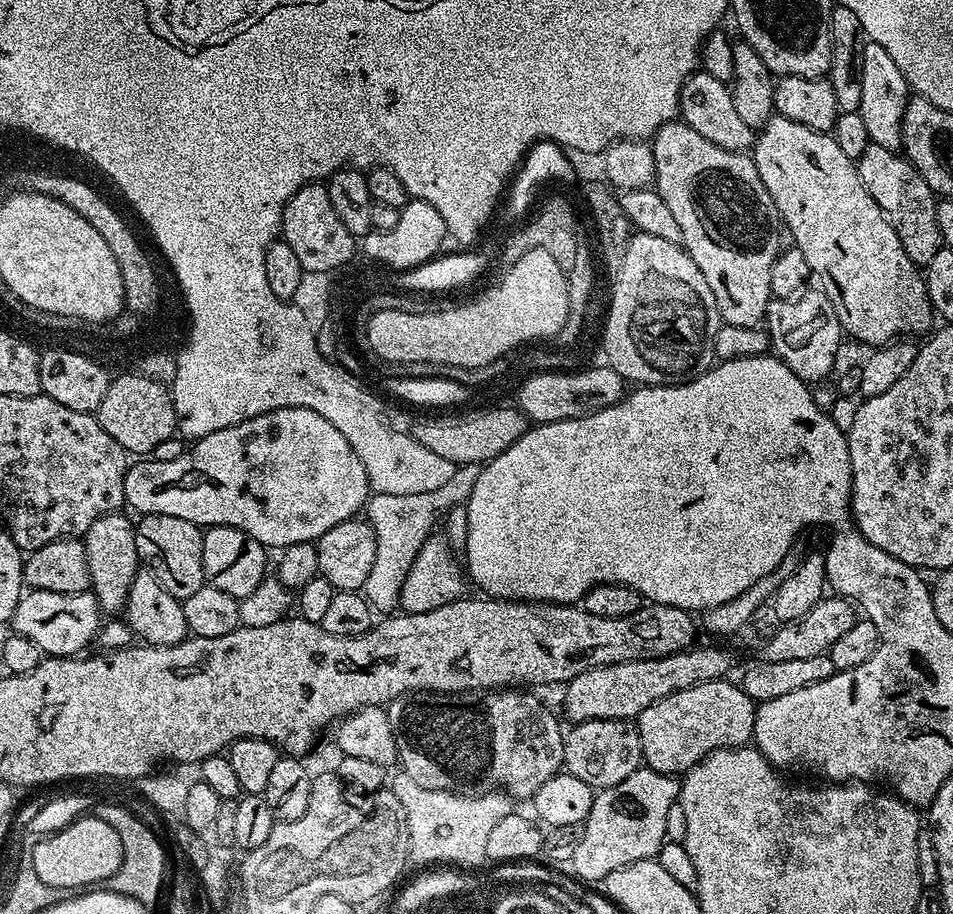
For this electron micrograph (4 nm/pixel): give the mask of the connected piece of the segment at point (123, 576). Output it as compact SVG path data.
M111 512L108 516L98 518L98 522L90 526L90 530L84 533L82 539L90 566L90 578L92 579L90 590L98 598L101 609L105 613L119 613L116 611L119 608L121 611L127 605L130 584L134 582L136 573L142 568L133 521L131 519L128 521L120 512Z

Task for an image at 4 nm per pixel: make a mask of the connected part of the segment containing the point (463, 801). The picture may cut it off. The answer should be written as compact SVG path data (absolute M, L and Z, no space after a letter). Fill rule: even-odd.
M400 774L390 784L390 788L408 805L412 817L412 831L415 837L415 849L410 854L413 861L424 866L459 866L476 868L486 860L486 842L490 838L490 830L506 818L504 808L488 808L488 800L492 800L492 790L478 796L447 792L446 790L426 790L414 782L414 778Z

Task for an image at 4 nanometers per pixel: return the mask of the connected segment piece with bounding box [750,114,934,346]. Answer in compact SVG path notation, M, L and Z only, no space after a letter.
M773 114L764 123L764 127L759 129L750 155L752 161L756 164L758 174L762 178L762 186L766 186L766 190L774 202L777 217L782 221L783 227L784 224L788 227L788 232L792 235L791 243L798 250L802 250L802 255L806 257L806 266L809 273L814 277L814 280L820 283L817 284L819 291L824 292L826 298L830 298L830 306L834 306L834 314L838 314L840 327L847 335L849 332L854 339L861 340L864 344L870 344L869 346L881 346L889 344L892 341L899 341L901 338L907 336L916 338L914 336L918 335L919 332L925 331L924 333L927 333L933 327L932 320L934 321L934 313L932 304L928 300L928 285L925 277L922 275L921 269L908 257L906 250L902 250L902 242L898 242L898 234L894 234L894 230L887 218L882 214L878 202L874 202L874 198L870 198L866 186L862 186L862 178L858 178L856 161L842 154L832 134L810 130L810 126L802 126L798 122L790 122L790 118Z

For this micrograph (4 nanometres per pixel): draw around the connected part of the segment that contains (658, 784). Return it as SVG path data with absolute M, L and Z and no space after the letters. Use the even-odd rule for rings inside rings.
M639 766L628 778L618 782L618 786L599 789L593 795L590 814L582 825L582 838L578 838L578 847L570 859L573 874L580 880L602 882L606 874L614 874L614 870L622 870L622 866L659 857L660 848L666 843L667 836L664 835L668 832L668 815L677 807L680 786L681 781L677 777Z

